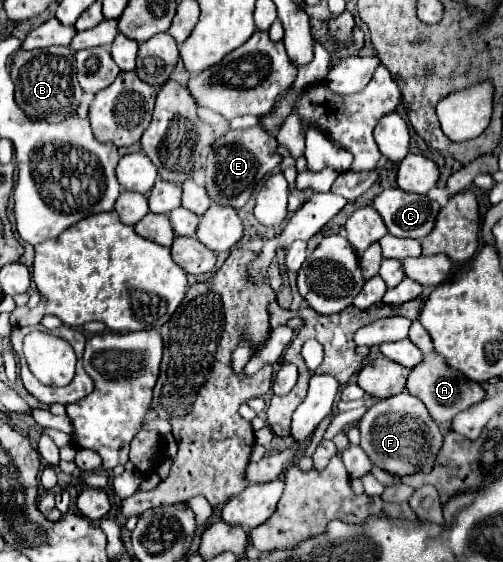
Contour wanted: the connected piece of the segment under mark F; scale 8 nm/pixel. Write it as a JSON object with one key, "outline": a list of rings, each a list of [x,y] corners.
{"outline":[[[401,392],[393,398],[379,400],[375,406],[367,410],[367,414],[359,420],[361,430],[361,448],[381,470],[407,476],[415,472],[431,472],[437,454],[443,446],[443,434],[437,422],[429,416],[425,404],[421,404],[413,394]]]}

